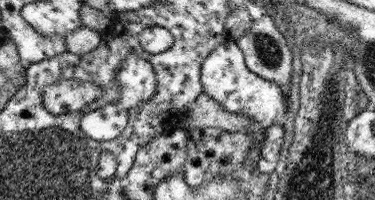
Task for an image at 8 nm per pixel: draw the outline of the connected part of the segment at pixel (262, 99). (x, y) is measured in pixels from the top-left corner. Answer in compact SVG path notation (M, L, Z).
M234 40L222 43L211 50L202 63L200 82L202 92L213 97L221 107L225 108L225 111L251 119L251 128L247 128L241 133L253 134L256 137L253 148L247 153L249 153L251 165L258 169L258 162L263 158L261 152L264 151L265 131L269 127L273 127L278 118L287 113L289 102L285 96L285 90L281 90L277 84L249 71L245 65L244 53Z

